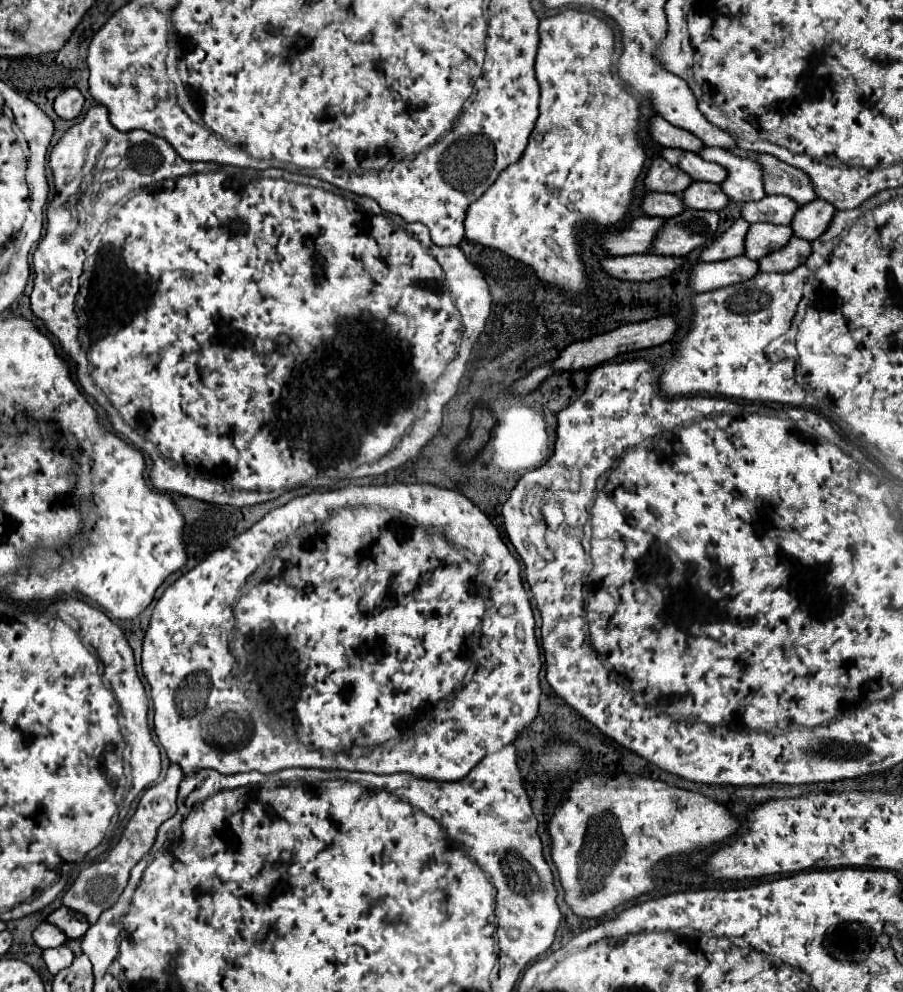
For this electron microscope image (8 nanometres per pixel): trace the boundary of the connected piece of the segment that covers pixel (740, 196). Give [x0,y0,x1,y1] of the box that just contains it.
[699,147,765,203]

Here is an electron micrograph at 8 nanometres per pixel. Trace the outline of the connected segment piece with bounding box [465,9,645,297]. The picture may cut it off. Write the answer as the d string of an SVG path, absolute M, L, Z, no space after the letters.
M567 9L539 23L541 43L535 57L535 75L541 89L539 117L521 159L509 165L497 181L467 209L465 237L499 249L509 257L529 265L539 279L573 297L587 289L583 263L579 261L579 241L573 229L577 223L593 221L599 227L613 227L629 211L633 185L643 169L645 151L637 141L639 103L627 93L623 83L611 75L613 31L587 11Z

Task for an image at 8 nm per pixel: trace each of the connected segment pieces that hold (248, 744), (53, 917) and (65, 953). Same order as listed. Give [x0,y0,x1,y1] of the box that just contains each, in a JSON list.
[[141,482,541,781],[45,907,89,939],[43,945,73,975]]

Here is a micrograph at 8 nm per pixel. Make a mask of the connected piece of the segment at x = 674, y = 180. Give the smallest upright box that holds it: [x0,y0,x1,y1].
[643,157,691,193]

